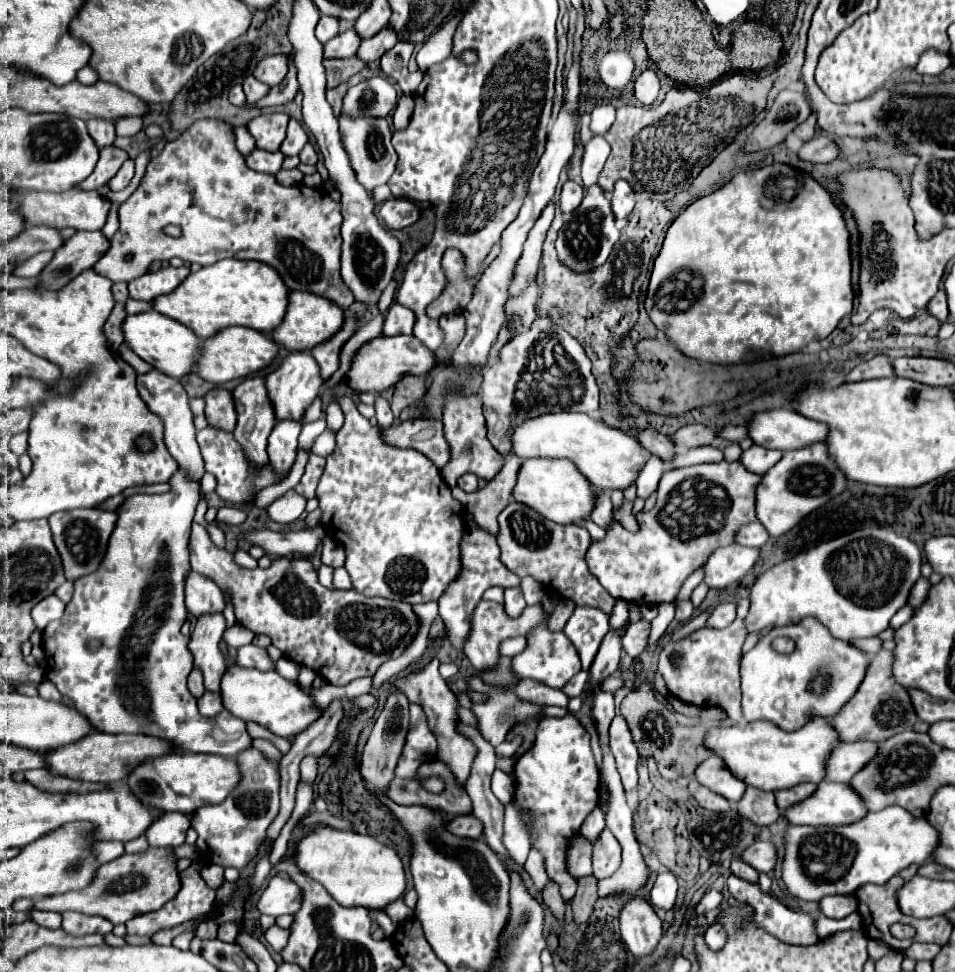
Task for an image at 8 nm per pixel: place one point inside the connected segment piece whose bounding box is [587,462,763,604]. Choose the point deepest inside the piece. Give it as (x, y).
(699, 509)

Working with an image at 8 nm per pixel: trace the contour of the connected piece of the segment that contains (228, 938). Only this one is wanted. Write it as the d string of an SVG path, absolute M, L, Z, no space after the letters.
M223 925L218 928L217 938L219 940L225 940L225 942L235 942L237 940L237 934L241 932L240 927L229 927L230 925Z

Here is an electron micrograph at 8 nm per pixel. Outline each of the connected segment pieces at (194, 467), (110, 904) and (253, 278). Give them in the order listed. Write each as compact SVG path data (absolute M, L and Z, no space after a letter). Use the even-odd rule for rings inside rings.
M153 368L147 374L139 374L137 376L137 390L139 390L143 402L149 406L149 410L163 420L163 426L165 426L165 446L167 446L169 454L179 462L179 468L189 470L191 476L201 480L201 476L205 474L203 458L199 454L199 444L195 440L193 414L189 410L189 402L187 402L189 396L187 396L183 384L179 380L173 380L167 374L163 374L163 372Z
M147 848L141 854L123 854L113 862L107 862L97 868L95 878L89 886L65 894L53 894L41 900L35 900L35 910L51 912L83 912L89 916L103 916L113 924L123 924L137 914L159 910L165 902L175 898L179 892L179 874L175 868L173 850L153 850Z
M219 260L207 268L201 268L195 274L189 274L183 286L175 290L175 294L167 294L167 298L159 298L159 302L153 302L153 308L161 312L163 316L169 316L189 326L203 340L213 338L219 330L229 328L229 326L245 326L245 328L255 328L255 330L269 334L283 322L287 314L289 292L291 290L285 286L279 272L271 268L269 264L263 264L257 260Z

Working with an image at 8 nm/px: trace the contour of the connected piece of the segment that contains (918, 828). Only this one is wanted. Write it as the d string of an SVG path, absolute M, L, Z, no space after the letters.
M889 806L887 810L869 812L867 818L847 826L791 826L785 834L787 850L783 860L783 880L789 892L803 900L821 900L829 894L853 894L863 884L885 884L911 864L923 866L933 860L939 846L939 832L927 818L915 818L901 806Z

